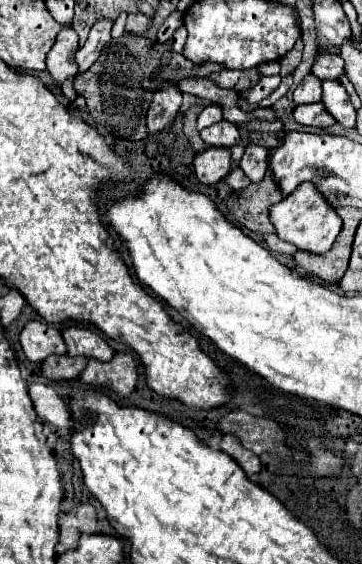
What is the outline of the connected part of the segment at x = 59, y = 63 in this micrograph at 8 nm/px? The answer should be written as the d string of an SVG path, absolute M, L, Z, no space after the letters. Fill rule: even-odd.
M63 27L57 35L53 49L47 53L47 71L51 73L55 83L65 83L75 79L79 73L79 65L75 61L75 53L79 49L79 37L71 27Z

